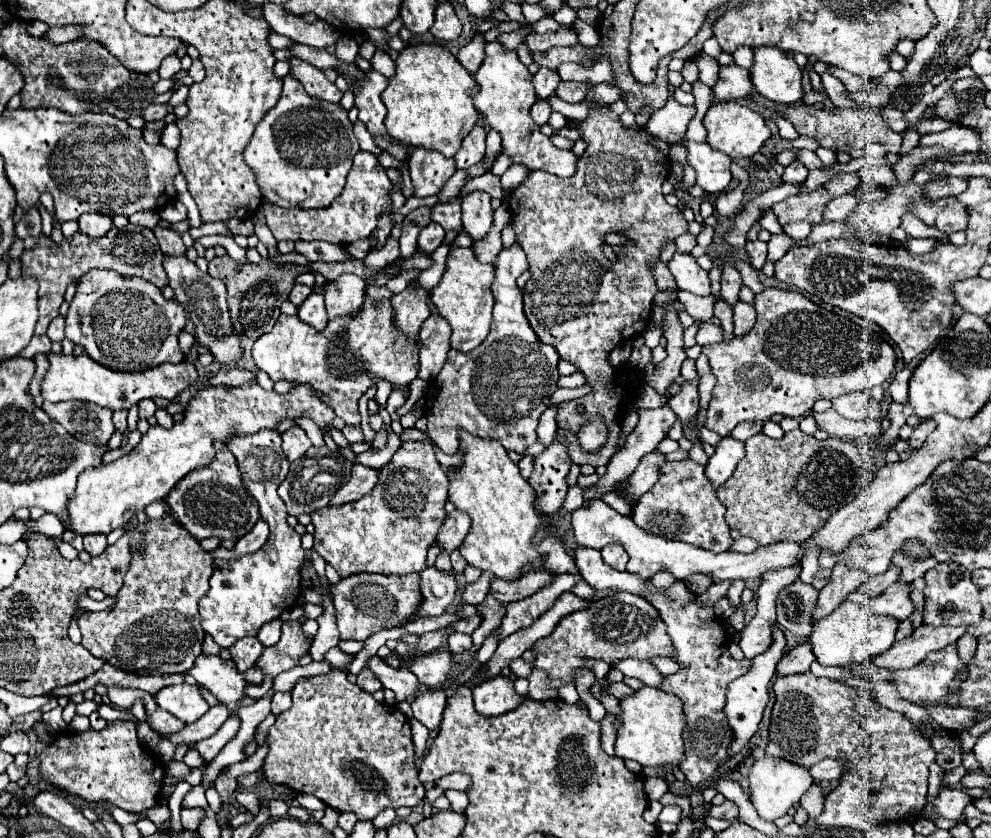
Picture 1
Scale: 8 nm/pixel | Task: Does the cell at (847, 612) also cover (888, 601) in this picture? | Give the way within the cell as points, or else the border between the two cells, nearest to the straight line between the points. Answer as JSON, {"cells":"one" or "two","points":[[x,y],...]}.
{"cells":"two","points":[[867,602],[868,607],[871,608],[873,612],[882,615],[893,616],[893,618],[896,618],[898,621],[900,621]]}

